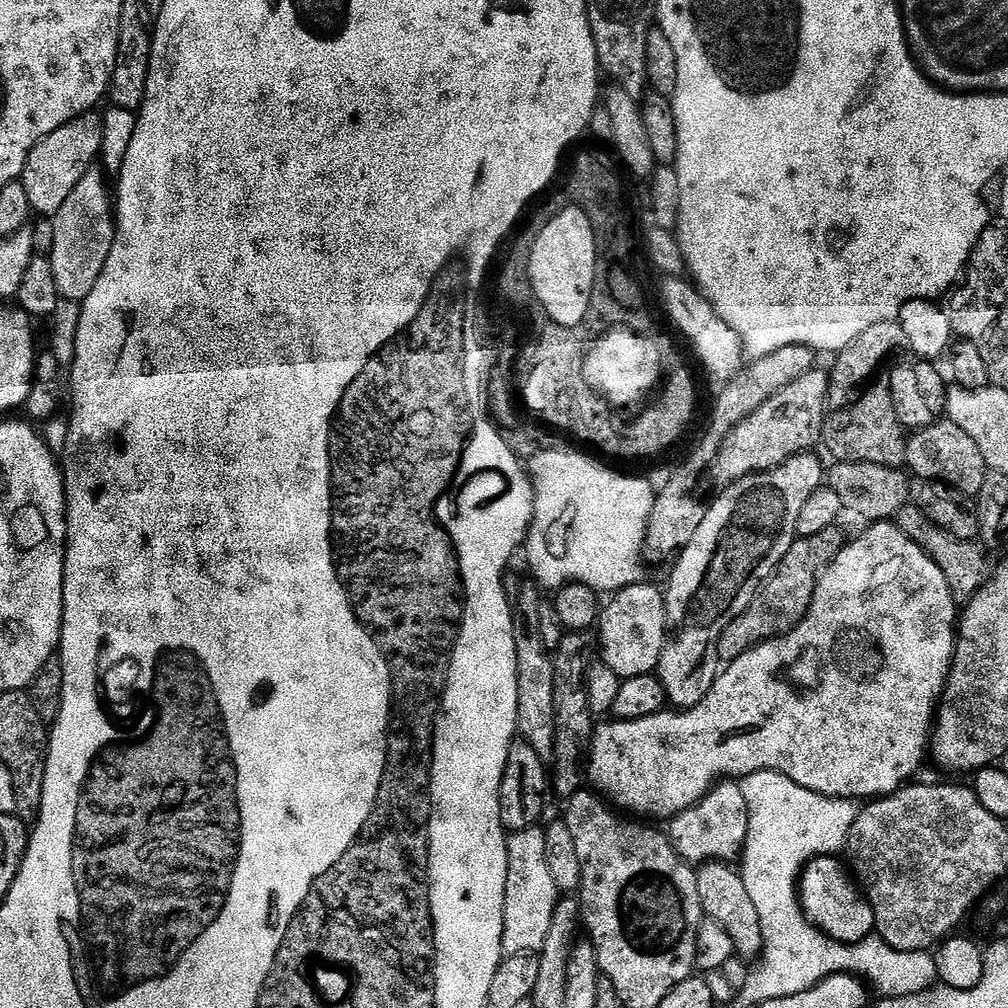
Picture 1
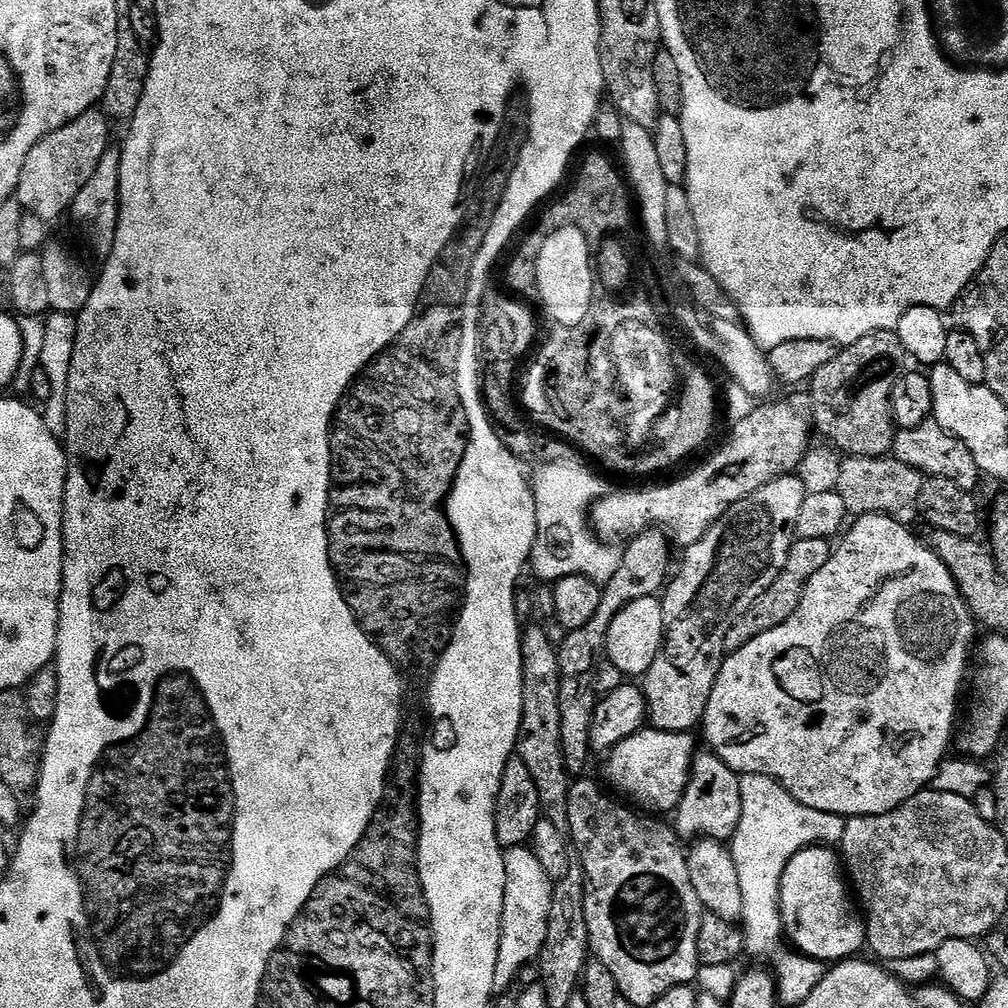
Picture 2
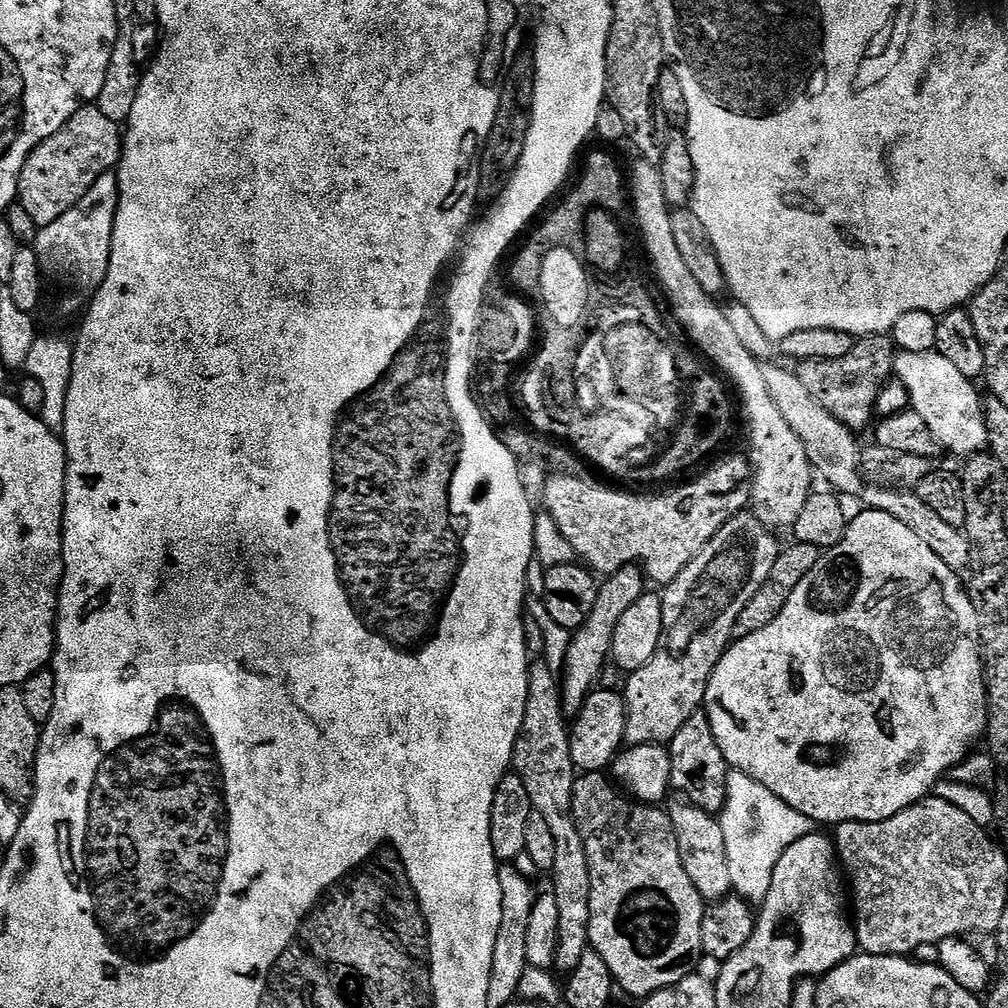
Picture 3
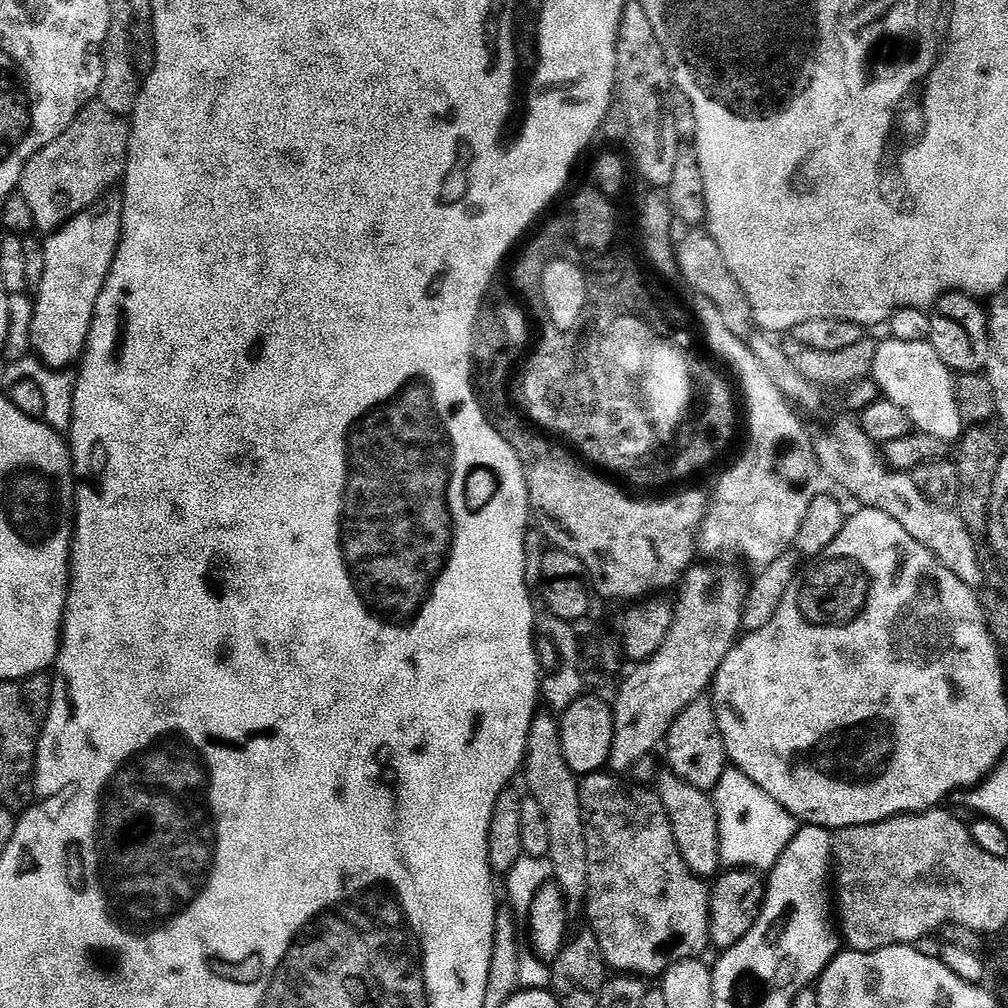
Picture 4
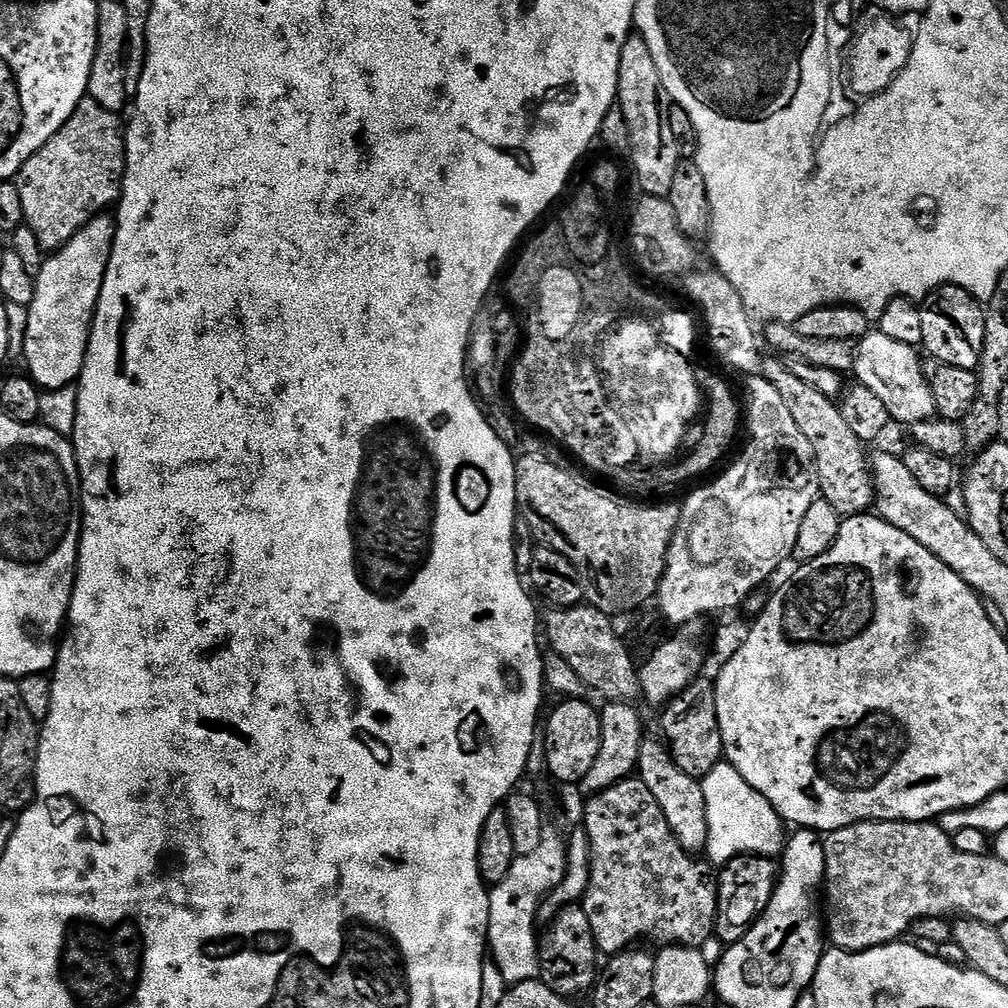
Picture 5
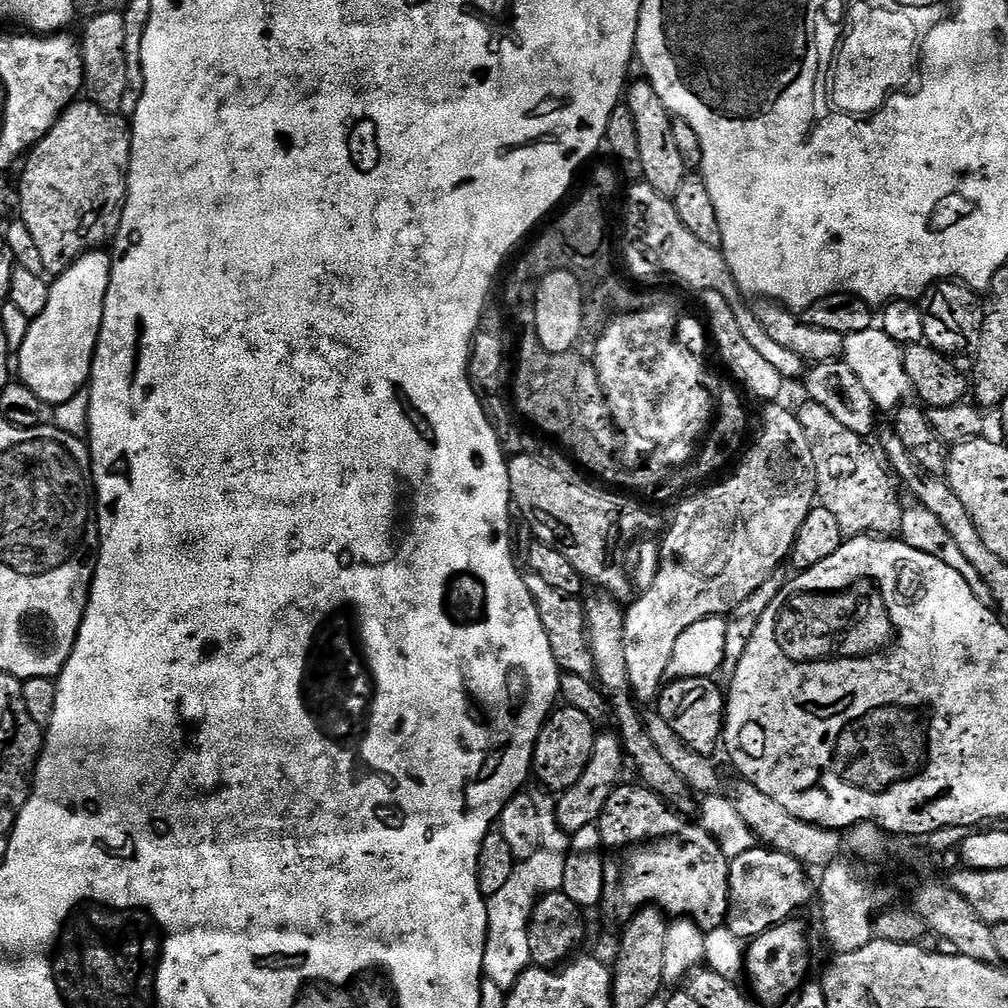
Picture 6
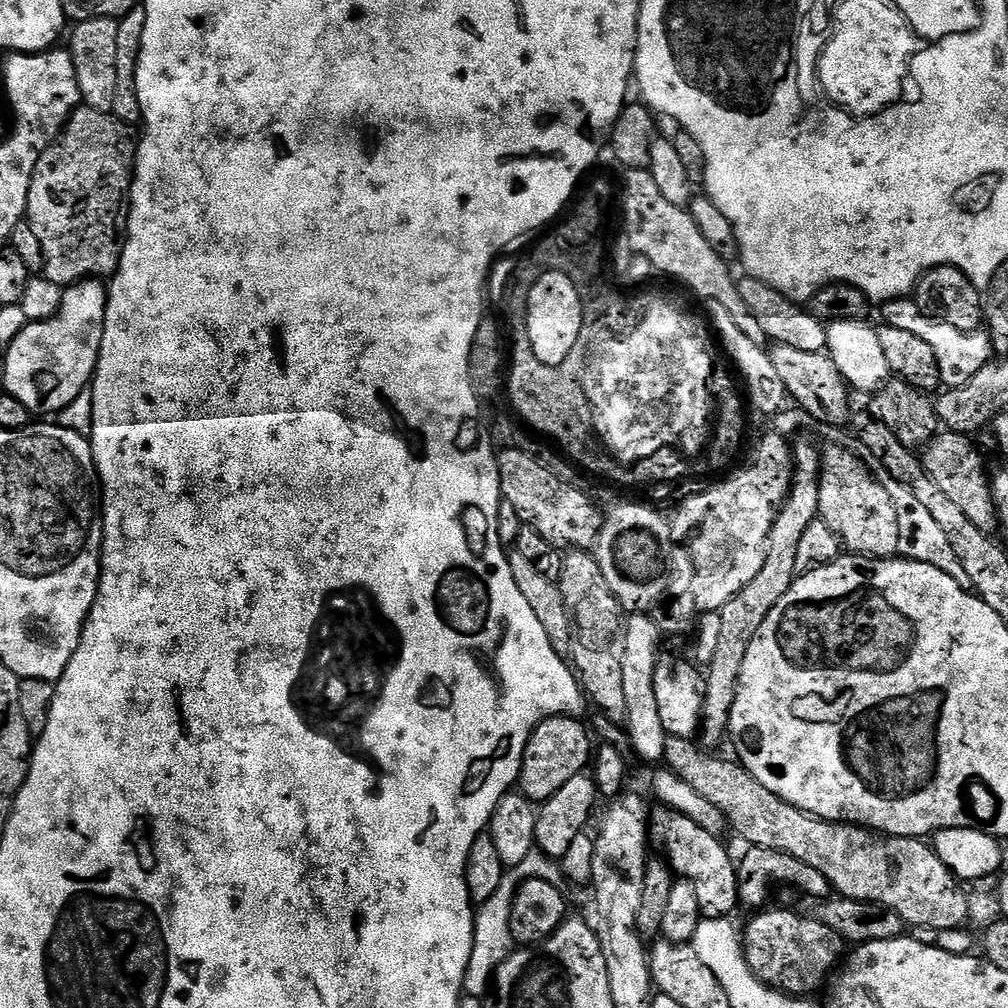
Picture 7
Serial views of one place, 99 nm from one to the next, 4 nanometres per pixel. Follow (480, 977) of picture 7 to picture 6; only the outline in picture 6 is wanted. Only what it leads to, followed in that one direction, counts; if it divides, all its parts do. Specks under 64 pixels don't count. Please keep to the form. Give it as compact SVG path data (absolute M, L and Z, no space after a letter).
M547 790L531 793L534 807L538 809L538 822L542 822L540 848L530 858L519 861L513 867L510 878L498 894L487 897L488 937L484 951L483 979L494 982L494 986L508 990L523 972L527 972L530 958L528 923L536 904L551 892L561 891L565 877L566 858L569 848L569 833L564 832L556 822L557 797Z

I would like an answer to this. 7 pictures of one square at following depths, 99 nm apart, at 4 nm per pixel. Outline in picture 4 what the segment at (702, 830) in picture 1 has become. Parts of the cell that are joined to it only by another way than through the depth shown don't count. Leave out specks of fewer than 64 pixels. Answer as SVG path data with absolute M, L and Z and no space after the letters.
M701 698L690 702L690 706L686 706L682 714L678 714L668 731L667 748L668 764L672 767L669 768L671 775L682 778L682 782L690 782L690 786L696 786L698 790L715 793L724 769L729 767L730 761L711 699Z

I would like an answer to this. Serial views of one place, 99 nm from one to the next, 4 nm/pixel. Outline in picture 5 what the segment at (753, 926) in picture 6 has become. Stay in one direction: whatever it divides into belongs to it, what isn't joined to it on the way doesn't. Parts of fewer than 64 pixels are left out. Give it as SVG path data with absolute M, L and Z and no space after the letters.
M735 856L729 864L719 869L714 936L717 941L721 940L721 945L738 943L752 929L760 915L770 906L777 879L777 861L766 856Z

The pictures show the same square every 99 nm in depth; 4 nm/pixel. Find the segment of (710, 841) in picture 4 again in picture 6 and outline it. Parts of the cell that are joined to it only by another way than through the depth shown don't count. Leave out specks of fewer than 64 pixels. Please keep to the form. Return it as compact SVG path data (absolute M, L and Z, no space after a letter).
M596 594L589 600L583 601L584 622L588 630L588 648L592 652L592 661L596 667L594 676L610 705L611 715L615 718L615 731L620 741L624 743L624 750L630 764L636 767L639 783L650 791L656 792L672 809L681 814L692 814L697 811L698 800L692 787L684 781L682 774L677 774L654 746L654 741L644 725L644 716L639 712L637 701L632 694L632 687L626 674L626 650L624 649L624 613L621 601L615 596Z

